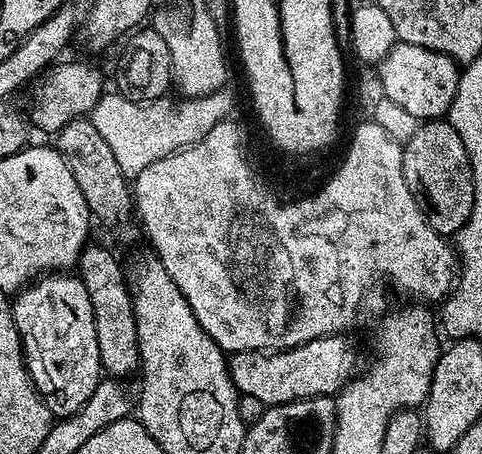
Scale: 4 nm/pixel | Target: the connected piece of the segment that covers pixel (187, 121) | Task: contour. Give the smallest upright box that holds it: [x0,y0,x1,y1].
[90,90,232,176]

